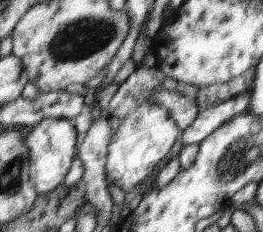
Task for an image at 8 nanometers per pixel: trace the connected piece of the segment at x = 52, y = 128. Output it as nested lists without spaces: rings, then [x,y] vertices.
[[[47,118],[39,120],[26,135],[26,147],[30,151],[30,183],[37,193],[52,193],[74,164],[74,144],[76,144],[76,130],[71,119]]]

